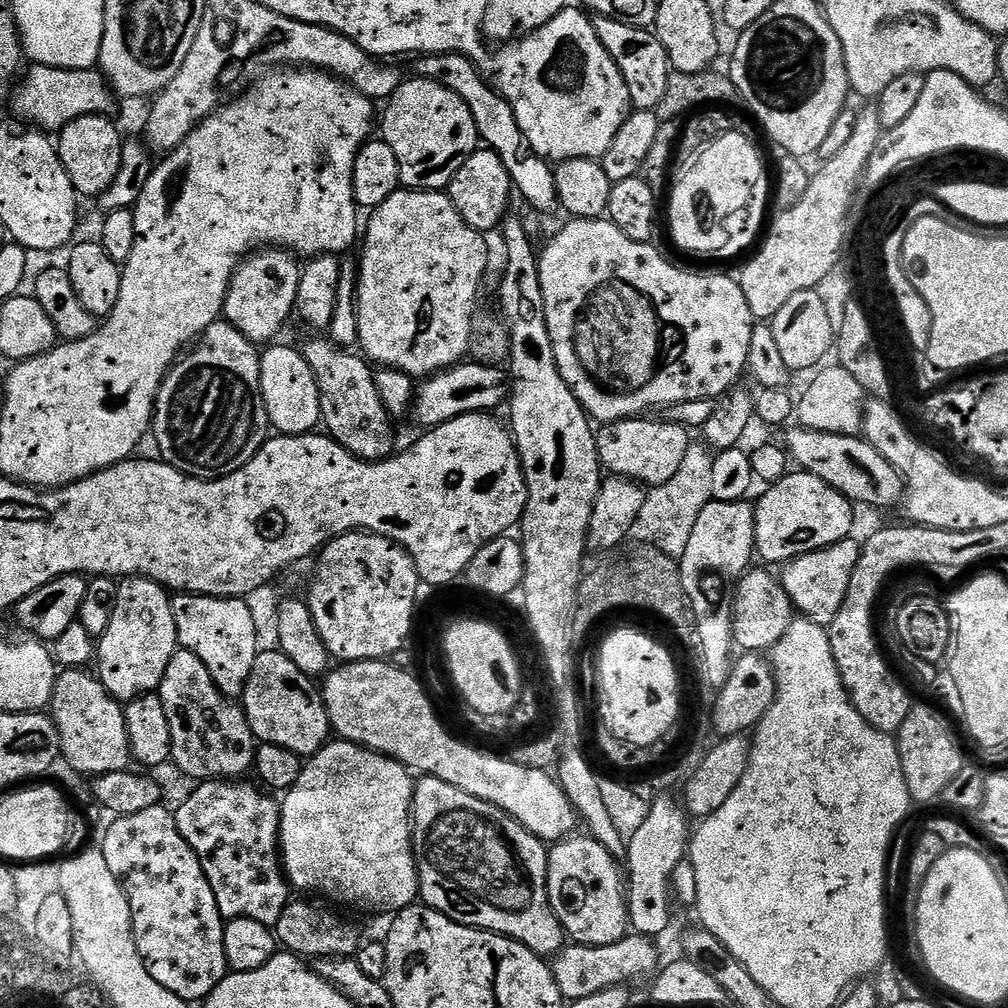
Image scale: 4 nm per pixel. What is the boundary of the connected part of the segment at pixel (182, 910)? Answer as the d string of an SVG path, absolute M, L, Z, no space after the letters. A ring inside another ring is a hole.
M157 806L141 810L138 814L118 816L106 834L102 851L106 866L110 866L124 890L132 915L132 937L136 949L156 985L177 1001L203 1001L224 981L229 971L224 957L225 921L214 902L214 894L204 876L199 858L192 853L192 847L180 837L180 831L176 829L173 813L167 812L164 806Z

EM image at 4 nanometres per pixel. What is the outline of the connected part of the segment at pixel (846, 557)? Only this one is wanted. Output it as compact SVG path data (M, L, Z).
M849 538L829 548L789 560L783 565L782 589L791 601L793 609L801 617L814 621L816 624L831 625L832 617L842 606L844 596L848 593L850 578L854 566L860 557L861 545Z

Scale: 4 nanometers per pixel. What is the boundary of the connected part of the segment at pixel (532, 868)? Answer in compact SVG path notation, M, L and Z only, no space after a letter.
M421 775L415 781L412 793L412 806L410 809L410 835L412 837L412 859L414 861L414 872L418 877L418 892L427 907L442 913L447 920L455 924L461 924L467 928L481 928L484 932L496 932L499 936L508 936L511 940L517 940L519 944L526 945L530 951L535 952L541 958L555 957L556 953L566 944L566 933L564 927L557 922L552 908L548 905L548 853L545 841L540 840L534 834L530 834L517 820L495 808L492 804L482 802L454 786L450 782L442 782L433 776Z

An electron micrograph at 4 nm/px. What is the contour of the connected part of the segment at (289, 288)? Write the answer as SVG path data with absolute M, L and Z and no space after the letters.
M275 246L253 251L243 257L228 282L222 309L223 319L257 346L275 341L272 339L283 330L284 323L293 319L300 269L301 265L293 253Z

